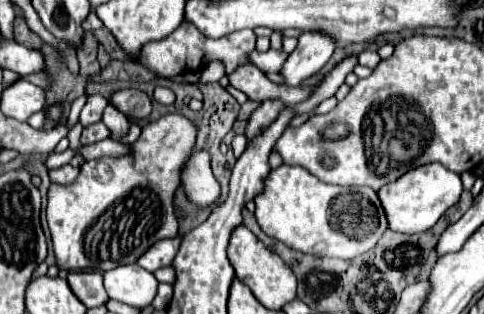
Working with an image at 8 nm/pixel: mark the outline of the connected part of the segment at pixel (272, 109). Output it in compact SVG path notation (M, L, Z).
M280 100L262 102L262 106L258 110L254 110L254 114L250 116L250 122L248 122L248 128L246 128L246 138L256 136L258 130L262 130L264 126L268 126L278 116L278 112L282 108L284 108L284 104Z

